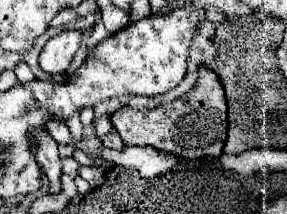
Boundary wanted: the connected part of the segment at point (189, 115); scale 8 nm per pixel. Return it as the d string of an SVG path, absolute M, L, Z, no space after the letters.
M200 68L196 86L184 98L144 112L120 108L110 116L110 120L126 146L152 146L184 158L220 156L228 132L224 88L220 84L220 78L208 68Z

